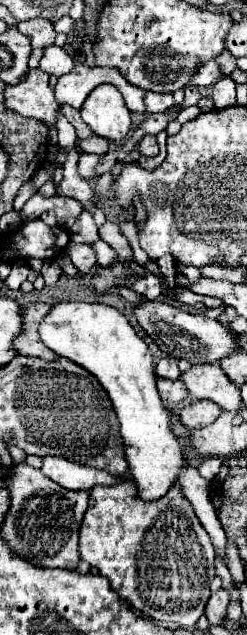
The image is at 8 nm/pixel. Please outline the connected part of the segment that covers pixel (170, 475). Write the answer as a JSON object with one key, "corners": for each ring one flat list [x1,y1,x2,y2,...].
{"corners":[[58,302,44,318,38,332,50,350,86,368,108,392,120,422,128,472,138,486,138,496,142,500,166,496,170,486,178,484,178,474,182,466,186,466,186,458,182,456,178,436,172,432,168,410,156,390,152,354,126,316,106,304]]}

